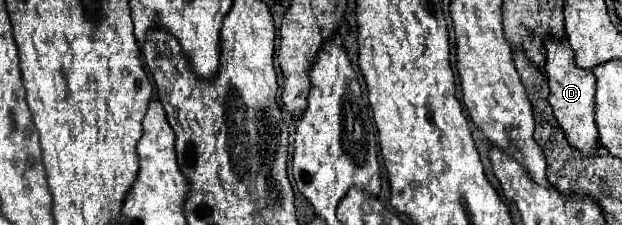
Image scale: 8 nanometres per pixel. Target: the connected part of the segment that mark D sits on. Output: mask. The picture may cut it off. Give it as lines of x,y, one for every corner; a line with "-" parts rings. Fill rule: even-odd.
545,38
547,62
545,74
549,80
549,104
555,112
559,126
565,130
569,144
581,154
593,154
599,144
599,134
595,128
595,74
591,70
581,70
573,62
573,48
565,38

